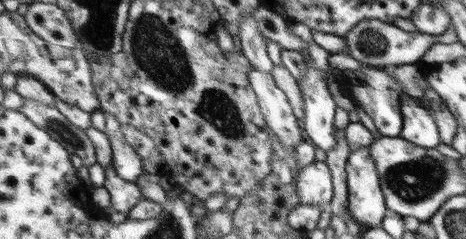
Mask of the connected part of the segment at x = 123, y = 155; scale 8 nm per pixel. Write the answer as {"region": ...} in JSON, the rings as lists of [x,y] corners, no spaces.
{"region":[[[104,112],[106,118],[106,133],[110,138],[114,152],[114,168],[120,178],[129,182],[137,182],[137,178],[147,172],[143,159],[125,138],[120,120],[117,120],[110,112]]]}

